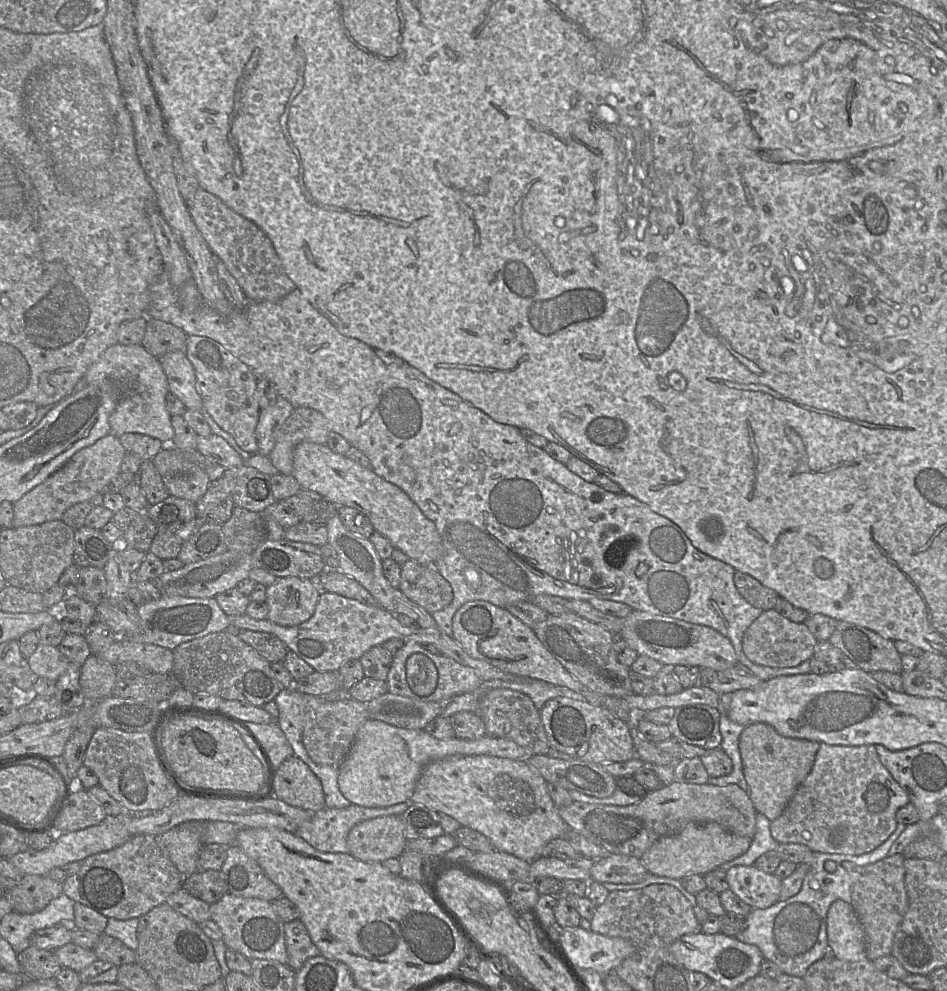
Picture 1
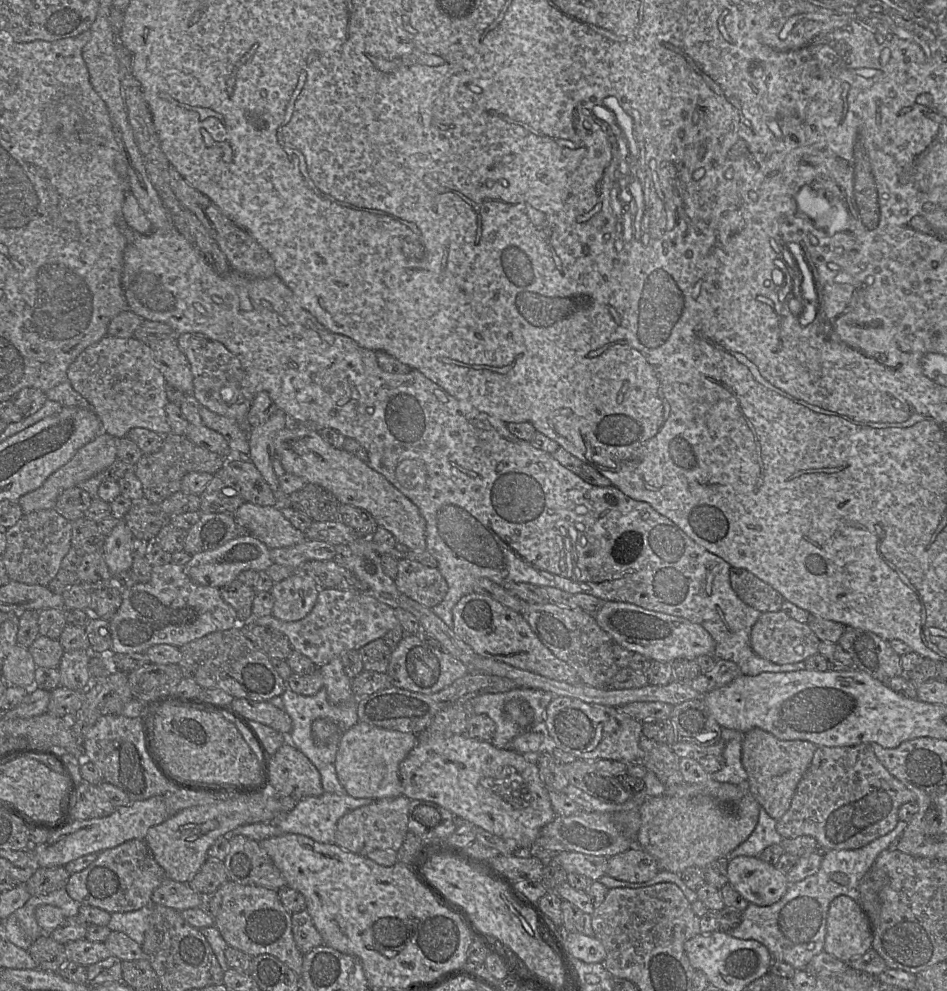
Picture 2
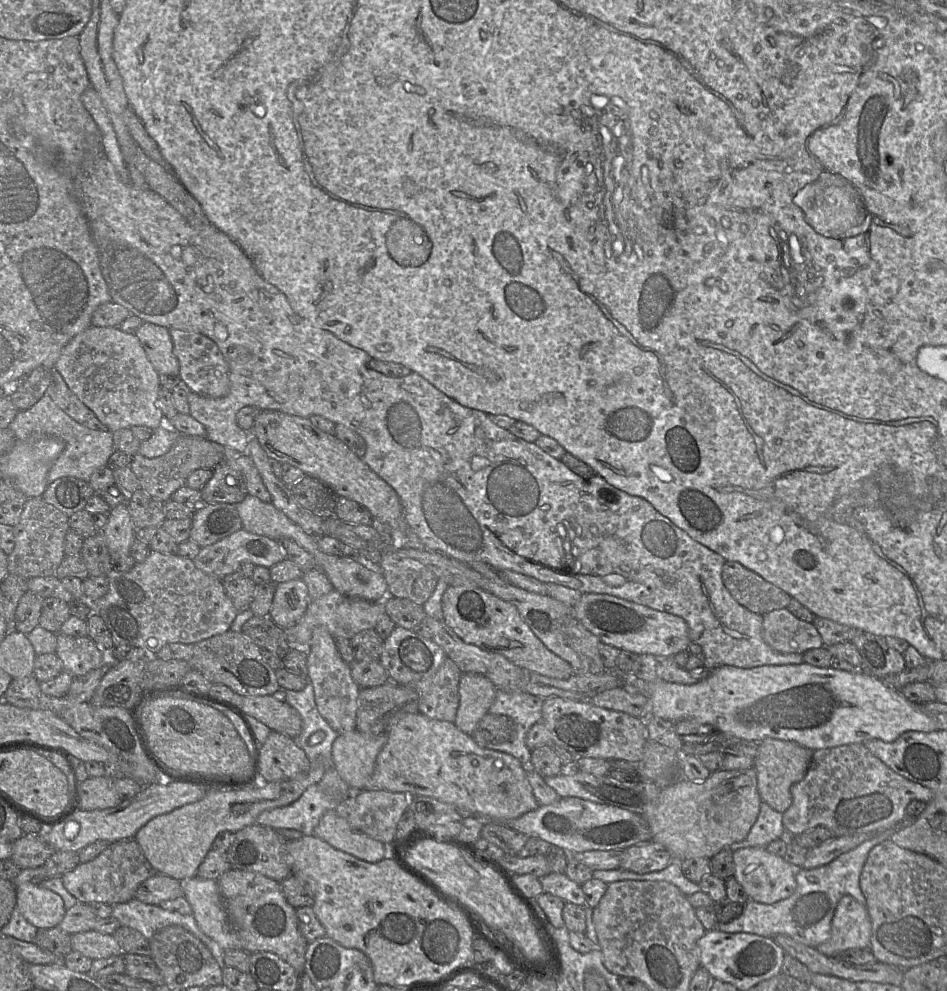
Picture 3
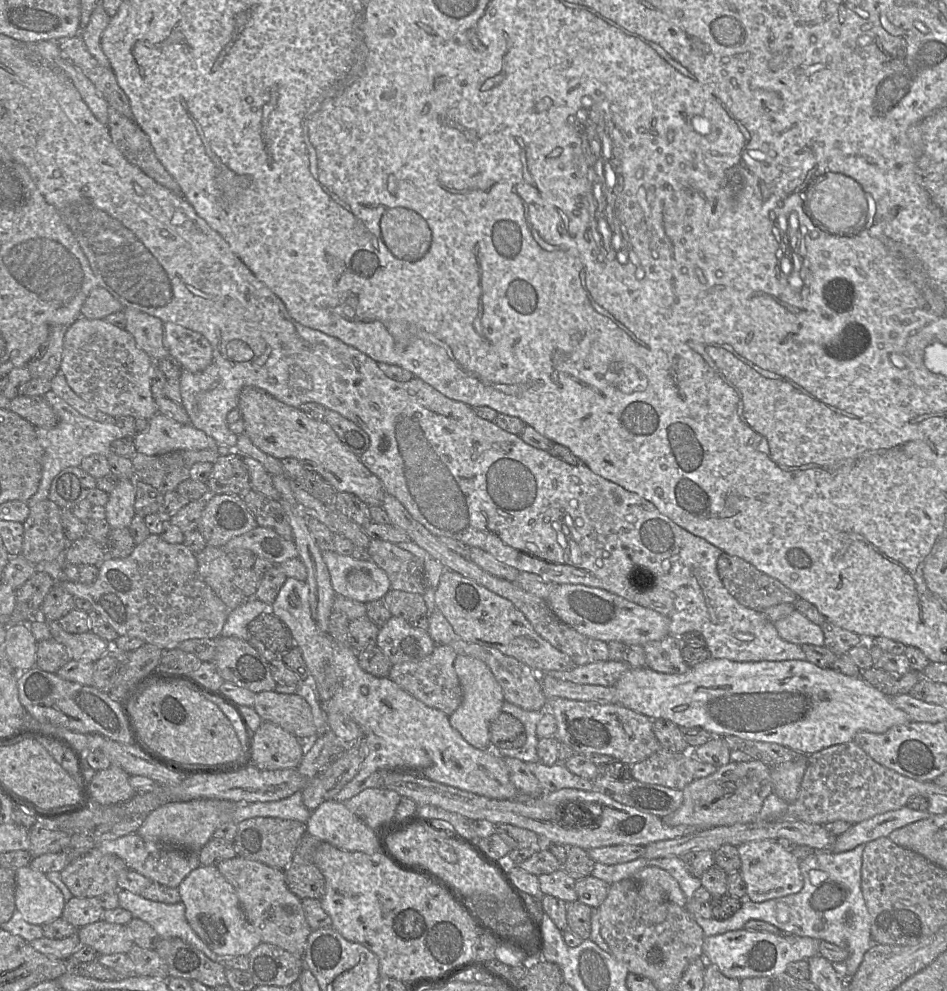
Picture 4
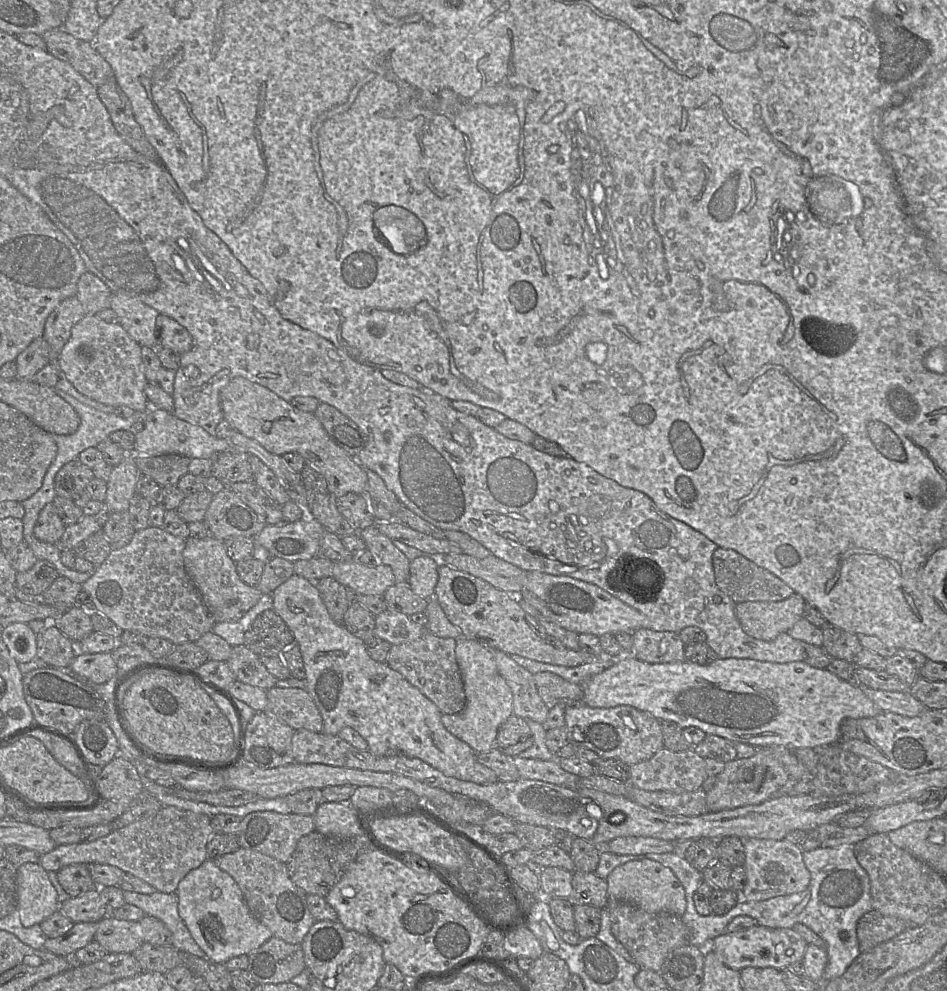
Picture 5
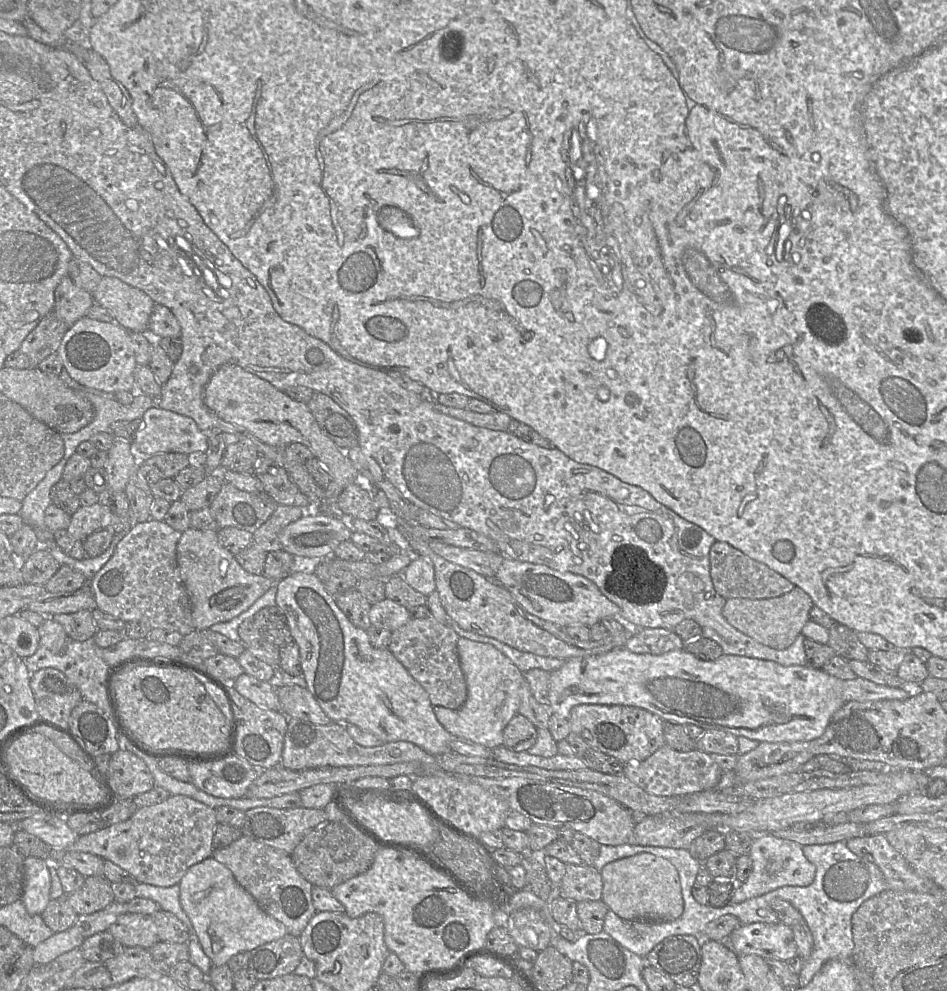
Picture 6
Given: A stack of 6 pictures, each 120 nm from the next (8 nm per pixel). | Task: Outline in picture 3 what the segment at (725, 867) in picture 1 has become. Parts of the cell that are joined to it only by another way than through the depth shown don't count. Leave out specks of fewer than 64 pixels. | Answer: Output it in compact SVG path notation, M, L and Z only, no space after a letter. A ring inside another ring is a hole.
M762 801L755 824L747 838L737 846L766 847L772 841L782 838L787 838L787 832L783 824L783 813L774 810Z

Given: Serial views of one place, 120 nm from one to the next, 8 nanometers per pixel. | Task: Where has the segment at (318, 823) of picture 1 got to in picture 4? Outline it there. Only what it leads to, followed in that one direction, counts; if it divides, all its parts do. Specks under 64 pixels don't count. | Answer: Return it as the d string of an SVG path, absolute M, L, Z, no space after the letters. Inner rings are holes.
M298 791L278 801L238 804L233 812L232 822L238 824L250 818L272 817L307 823L311 813L303 803L302 791Z

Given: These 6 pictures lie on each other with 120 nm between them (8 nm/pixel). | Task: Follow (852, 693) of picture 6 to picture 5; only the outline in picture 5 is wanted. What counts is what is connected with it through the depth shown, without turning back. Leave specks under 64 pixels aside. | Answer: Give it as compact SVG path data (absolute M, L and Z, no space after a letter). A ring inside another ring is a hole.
M862 687L862 690L882 712L892 712L906 717L916 717L928 709L909 691L884 691L868 687Z

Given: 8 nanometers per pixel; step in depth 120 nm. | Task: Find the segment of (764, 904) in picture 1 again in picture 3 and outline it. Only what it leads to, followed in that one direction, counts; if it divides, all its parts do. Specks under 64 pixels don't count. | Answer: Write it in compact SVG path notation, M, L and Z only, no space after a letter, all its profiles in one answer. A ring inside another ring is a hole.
M735 846L733 861L734 877L745 890L748 900L773 904L793 895L797 887L796 868L783 857L768 852L766 847Z

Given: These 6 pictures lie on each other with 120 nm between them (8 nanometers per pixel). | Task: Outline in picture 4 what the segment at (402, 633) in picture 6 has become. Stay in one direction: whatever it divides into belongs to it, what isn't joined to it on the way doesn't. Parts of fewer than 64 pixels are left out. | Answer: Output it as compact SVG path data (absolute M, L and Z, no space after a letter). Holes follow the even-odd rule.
M436 645L433 652L421 661L393 665L389 678L425 705L450 716L462 702L462 688L454 668L457 655L450 645Z

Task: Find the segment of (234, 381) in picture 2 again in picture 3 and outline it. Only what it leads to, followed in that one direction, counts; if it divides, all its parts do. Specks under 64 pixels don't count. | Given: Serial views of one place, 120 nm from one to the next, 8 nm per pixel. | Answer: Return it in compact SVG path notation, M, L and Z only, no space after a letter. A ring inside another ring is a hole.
M169 329L173 353L179 361L179 377L192 392L211 398L225 396L230 388L229 365L217 344L201 333Z

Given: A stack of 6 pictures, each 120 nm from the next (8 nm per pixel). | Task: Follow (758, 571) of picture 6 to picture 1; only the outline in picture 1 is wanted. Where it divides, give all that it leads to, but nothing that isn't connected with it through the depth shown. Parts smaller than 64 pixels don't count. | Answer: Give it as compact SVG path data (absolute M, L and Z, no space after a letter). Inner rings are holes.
M736 571L734 583L740 595L752 606L762 611L774 609L780 596L772 589L761 584L749 574Z

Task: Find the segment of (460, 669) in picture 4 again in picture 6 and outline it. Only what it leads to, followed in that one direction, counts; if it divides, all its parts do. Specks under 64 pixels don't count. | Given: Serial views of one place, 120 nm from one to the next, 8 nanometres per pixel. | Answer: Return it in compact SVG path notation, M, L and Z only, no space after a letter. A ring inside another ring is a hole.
M459 637L460 666L467 686L467 699L457 710L433 707L441 725L455 738L464 738L491 750L503 746L503 730L518 714L522 673L503 653L491 644Z

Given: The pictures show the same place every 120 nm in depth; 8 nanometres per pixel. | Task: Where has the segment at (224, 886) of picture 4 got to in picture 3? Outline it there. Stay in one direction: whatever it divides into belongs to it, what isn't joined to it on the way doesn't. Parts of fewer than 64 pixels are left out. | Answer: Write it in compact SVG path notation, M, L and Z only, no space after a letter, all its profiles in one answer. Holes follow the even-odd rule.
M194 876L179 881L199 928L224 951L241 949L241 942L228 921L217 880Z

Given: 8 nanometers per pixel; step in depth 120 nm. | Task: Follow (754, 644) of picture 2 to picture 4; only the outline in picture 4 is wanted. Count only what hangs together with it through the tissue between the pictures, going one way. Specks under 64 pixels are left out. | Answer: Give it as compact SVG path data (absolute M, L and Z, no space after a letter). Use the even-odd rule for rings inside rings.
M797 610L773 624L779 636L787 642L799 646L804 644L824 646L824 633L821 626L811 622Z

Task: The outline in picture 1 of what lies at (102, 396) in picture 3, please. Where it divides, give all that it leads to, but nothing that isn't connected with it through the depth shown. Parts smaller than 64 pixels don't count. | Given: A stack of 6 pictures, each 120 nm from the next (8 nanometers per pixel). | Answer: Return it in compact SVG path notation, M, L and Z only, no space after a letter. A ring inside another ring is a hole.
M142 345L110 346L88 368L83 379L87 385L110 381L118 390L119 400L109 417L110 434L119 438L125 433L139 433L159 439L165 446L172 443L174 431L166 407L166 396L170 392L167 377L159 359Z

